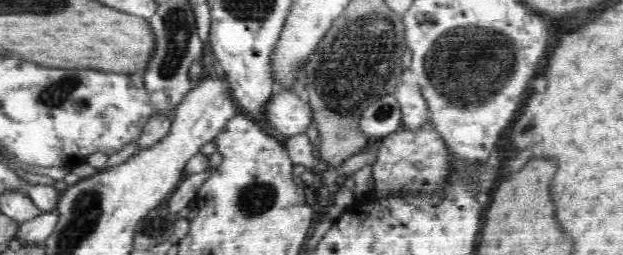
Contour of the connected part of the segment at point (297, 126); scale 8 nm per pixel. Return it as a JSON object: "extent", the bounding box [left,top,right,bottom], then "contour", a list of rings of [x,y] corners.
{"extent":[266,93,313,138],"contour":[[[276,93],[266,105],[266,120],[287,138],[306,133],[313,121],[308,100],[295,93]]]}

